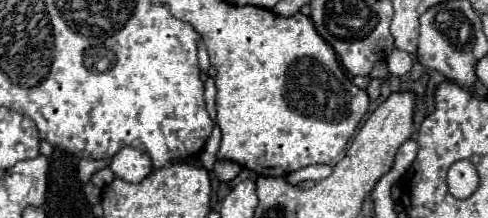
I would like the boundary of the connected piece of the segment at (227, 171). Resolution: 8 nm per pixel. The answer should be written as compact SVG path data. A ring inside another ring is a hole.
M216 161L216 165L214 165L214 173L220 181L232 181L240 173L240 169L242 167L232 161Z

